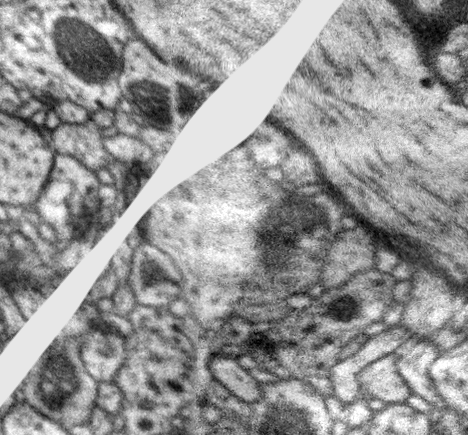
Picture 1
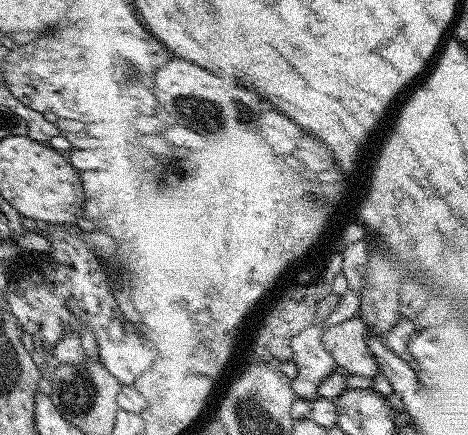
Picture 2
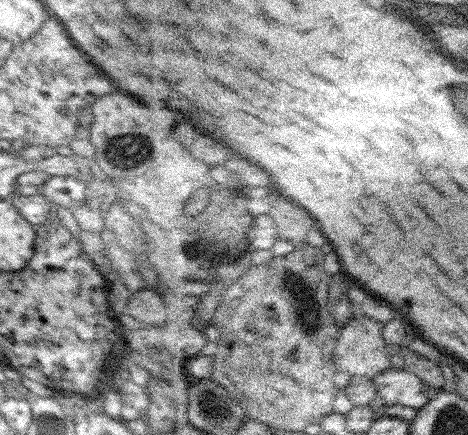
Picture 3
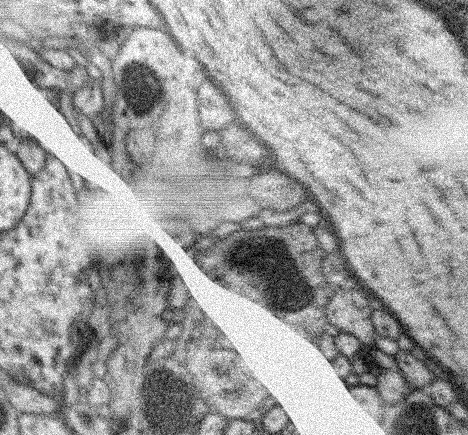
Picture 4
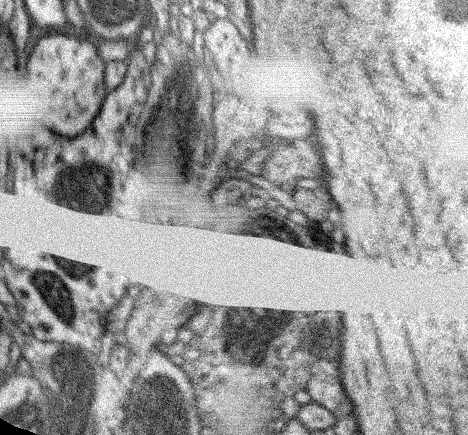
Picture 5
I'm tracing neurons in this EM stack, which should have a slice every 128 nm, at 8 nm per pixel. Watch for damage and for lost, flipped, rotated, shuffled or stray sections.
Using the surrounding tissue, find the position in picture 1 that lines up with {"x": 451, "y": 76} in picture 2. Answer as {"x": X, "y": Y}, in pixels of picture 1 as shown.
{"x": 443, "y": 115}

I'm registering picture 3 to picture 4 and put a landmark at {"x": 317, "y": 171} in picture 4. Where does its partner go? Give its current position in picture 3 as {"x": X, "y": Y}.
{"x": 314, "y": 196}

